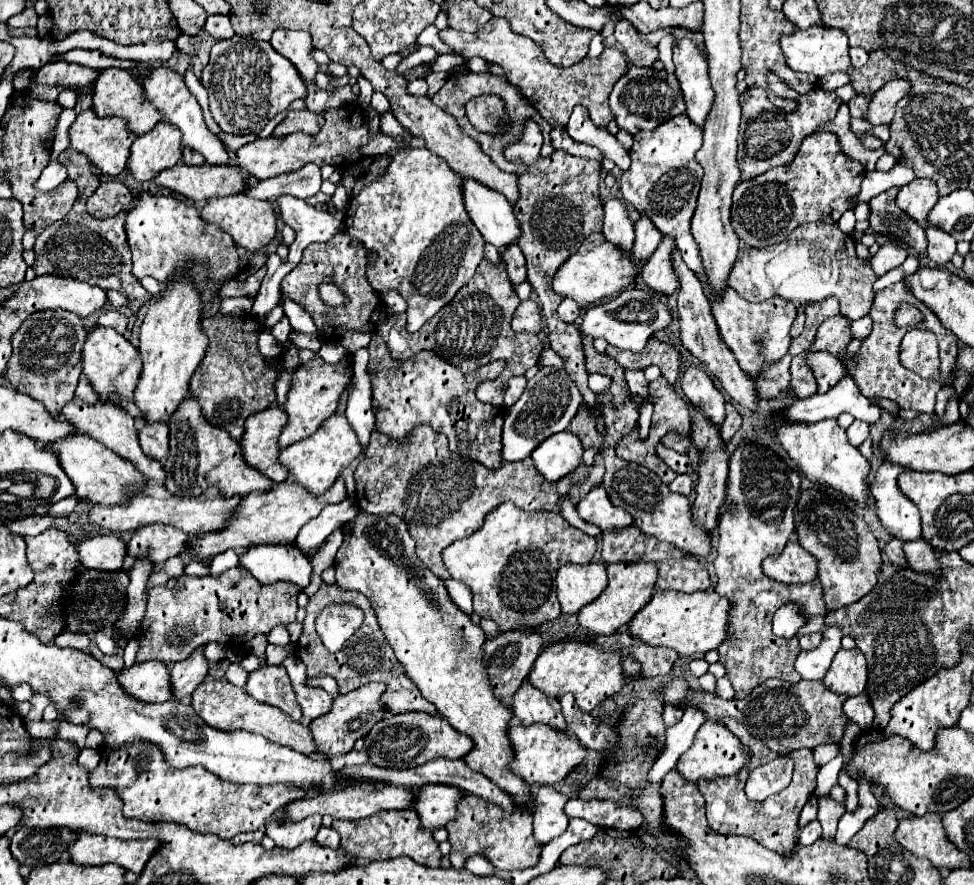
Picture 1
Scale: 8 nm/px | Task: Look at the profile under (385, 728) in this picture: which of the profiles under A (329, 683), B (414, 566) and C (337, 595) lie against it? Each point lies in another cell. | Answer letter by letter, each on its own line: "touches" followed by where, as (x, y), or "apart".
A: apart
B: touches (461, 732)
C: touches (413, 711)

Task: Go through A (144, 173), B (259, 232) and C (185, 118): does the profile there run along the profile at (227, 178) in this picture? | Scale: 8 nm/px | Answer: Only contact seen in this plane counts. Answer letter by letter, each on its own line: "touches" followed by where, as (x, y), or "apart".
A: touches (165, 168)
B: touches (224, 196)
C: touches (219, 166)

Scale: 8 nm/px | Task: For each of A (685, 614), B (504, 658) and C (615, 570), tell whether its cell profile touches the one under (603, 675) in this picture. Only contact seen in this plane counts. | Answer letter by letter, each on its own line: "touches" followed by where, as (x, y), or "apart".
A: touches (653, 645)
B: touches (534, 660)
C: touches (603, 635)

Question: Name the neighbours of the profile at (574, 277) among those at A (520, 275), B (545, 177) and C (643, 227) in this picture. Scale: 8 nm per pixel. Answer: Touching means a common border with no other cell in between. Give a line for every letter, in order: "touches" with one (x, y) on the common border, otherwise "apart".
A: apart
B: touches (566, 259)
C: touches (631, 261)

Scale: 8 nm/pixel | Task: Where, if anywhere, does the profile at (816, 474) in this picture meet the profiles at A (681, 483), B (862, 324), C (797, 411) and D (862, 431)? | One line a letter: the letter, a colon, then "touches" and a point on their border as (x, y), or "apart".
A: apart
B: apart
C: touches (804, 423)
D: touches (848, 440)

